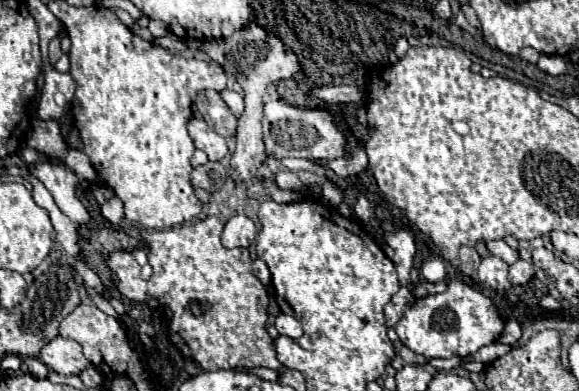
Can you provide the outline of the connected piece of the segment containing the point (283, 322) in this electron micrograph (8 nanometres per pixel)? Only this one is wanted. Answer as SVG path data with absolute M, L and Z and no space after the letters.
M278 315L274 325L276 325L276 329L278 329L280 335L288 335L288 337L292 337L292 339L302 337L302 325L300 325L300 321L298 321L296 317L292 317L292 315Z

